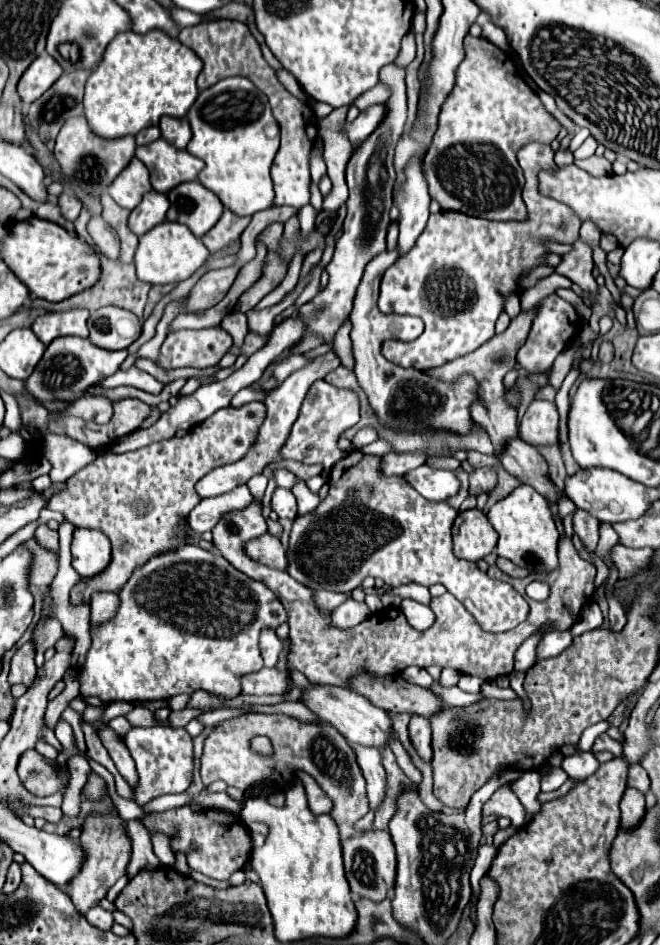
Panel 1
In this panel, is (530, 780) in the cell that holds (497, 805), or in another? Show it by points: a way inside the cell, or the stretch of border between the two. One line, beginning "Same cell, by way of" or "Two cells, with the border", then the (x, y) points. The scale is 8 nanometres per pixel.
Two cells, with the border (510, 785), (512, 792), (514, 792), (514, 794), (518, 797), (518, 800), (520, 800), (520, 802), (523, 804), (523, 807), (527, 811), (528, 819)

